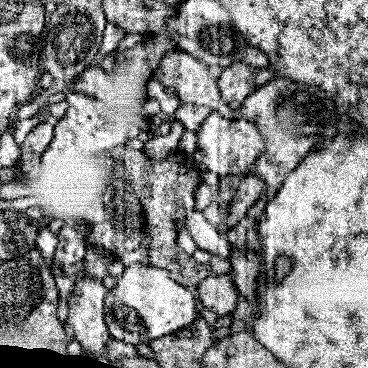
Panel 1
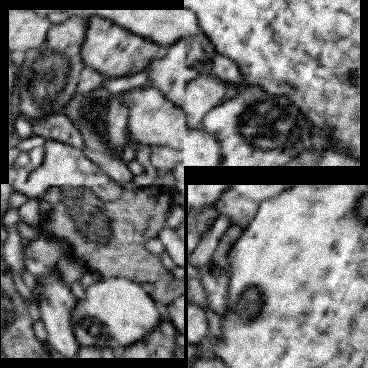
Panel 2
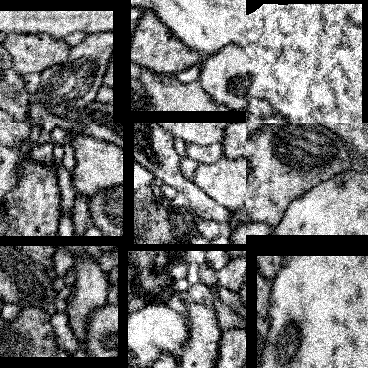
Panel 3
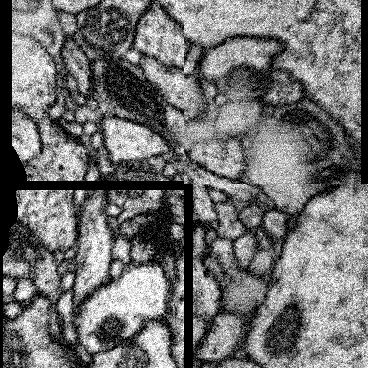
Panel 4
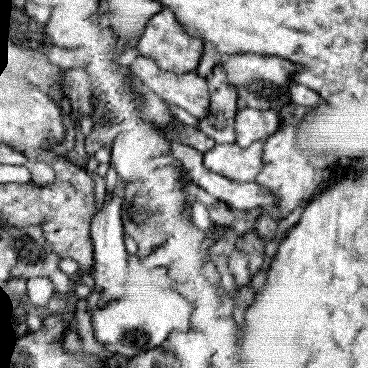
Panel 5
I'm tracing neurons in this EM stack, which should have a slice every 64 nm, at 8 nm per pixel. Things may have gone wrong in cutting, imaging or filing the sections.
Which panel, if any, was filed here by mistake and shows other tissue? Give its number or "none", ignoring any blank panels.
none

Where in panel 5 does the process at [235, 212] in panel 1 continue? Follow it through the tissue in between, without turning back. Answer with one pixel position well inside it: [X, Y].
[238, 261]

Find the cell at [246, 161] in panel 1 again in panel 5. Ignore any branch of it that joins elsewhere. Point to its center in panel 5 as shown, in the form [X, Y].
[243, 165]

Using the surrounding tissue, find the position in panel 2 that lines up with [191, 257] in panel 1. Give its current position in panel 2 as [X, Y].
[167, 276]

